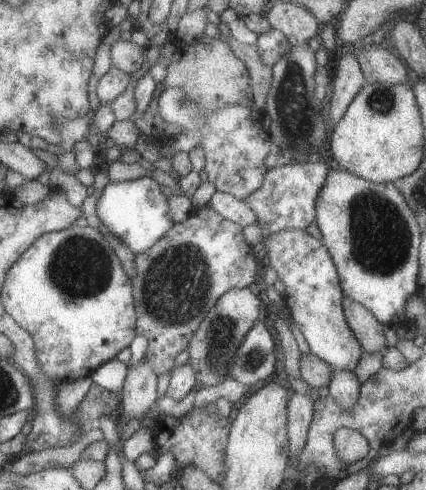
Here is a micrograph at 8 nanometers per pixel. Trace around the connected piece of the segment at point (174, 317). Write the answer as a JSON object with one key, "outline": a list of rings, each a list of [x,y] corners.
{"outline":[[[208,204],[194,208],[188,218],[180,223],[175,222],[174,226],[148,250],[133,256],[134,276],[130,278],[130,284],[136,314],[135,334],[144,334],[147,342],[146,360],[152,364],[156,376],[173,368],[176,355],[188,348],[188,342],[200,321],[214,306],[217,298],[227,290],[242,289],[253,282],[256,276],[256,261],[252,247],[242,238],[240,224],[222,218]]]}

